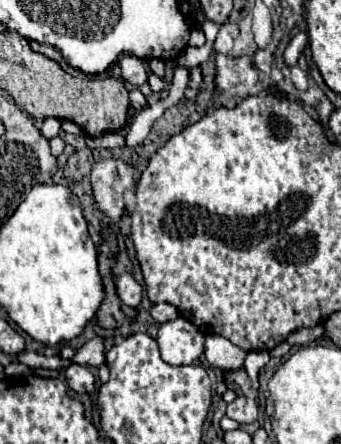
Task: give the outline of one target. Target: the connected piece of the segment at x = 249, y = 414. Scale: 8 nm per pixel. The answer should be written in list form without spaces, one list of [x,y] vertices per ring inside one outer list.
[[[236,397],[232,403],[228,403],[226,415],[228,415],[230,419],[238,421],[240,425],[242,425],[242,423],[252,423],[252,421],[256,421],[256,417],[258,417],[258,405],[256,405],[254,399]]]

